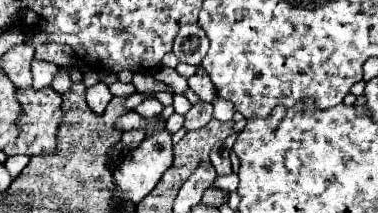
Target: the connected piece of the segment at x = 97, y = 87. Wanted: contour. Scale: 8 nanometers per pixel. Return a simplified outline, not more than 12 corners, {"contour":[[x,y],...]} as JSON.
{"contour":[[98,82],[86,90],[86,102],[96,114],[104,114],[112,94]]}

